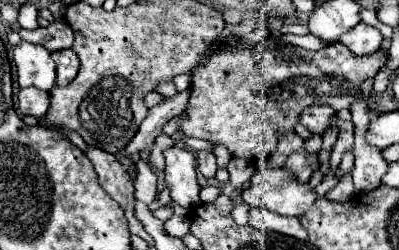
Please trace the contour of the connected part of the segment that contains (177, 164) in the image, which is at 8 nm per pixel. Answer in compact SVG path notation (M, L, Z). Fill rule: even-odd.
M170 148L164 150L164 160L166 160L166 186L170 188L170 196L176 204L180 204L182 208L196 208L200 204L200 184L196 180L196 158L192 152L184 150L184 148Z

